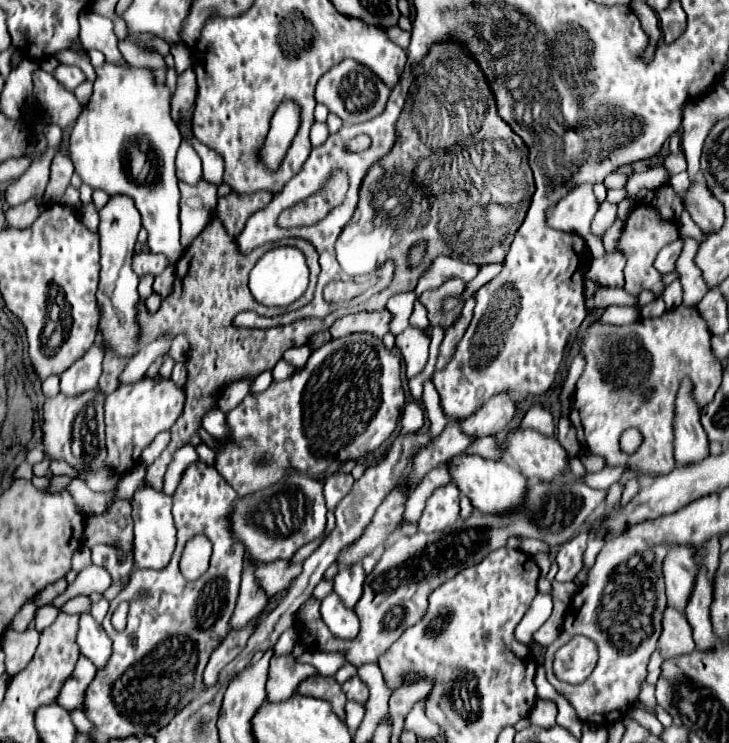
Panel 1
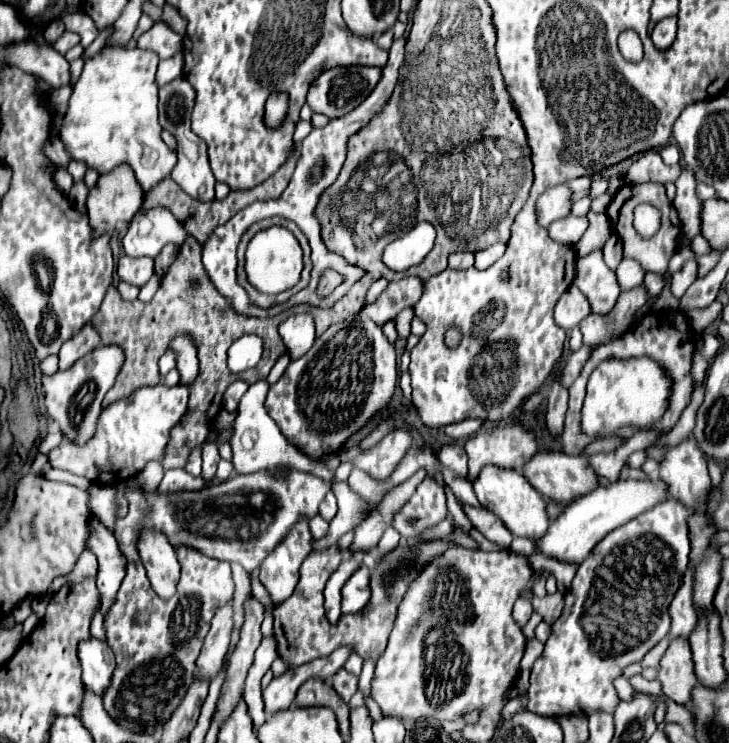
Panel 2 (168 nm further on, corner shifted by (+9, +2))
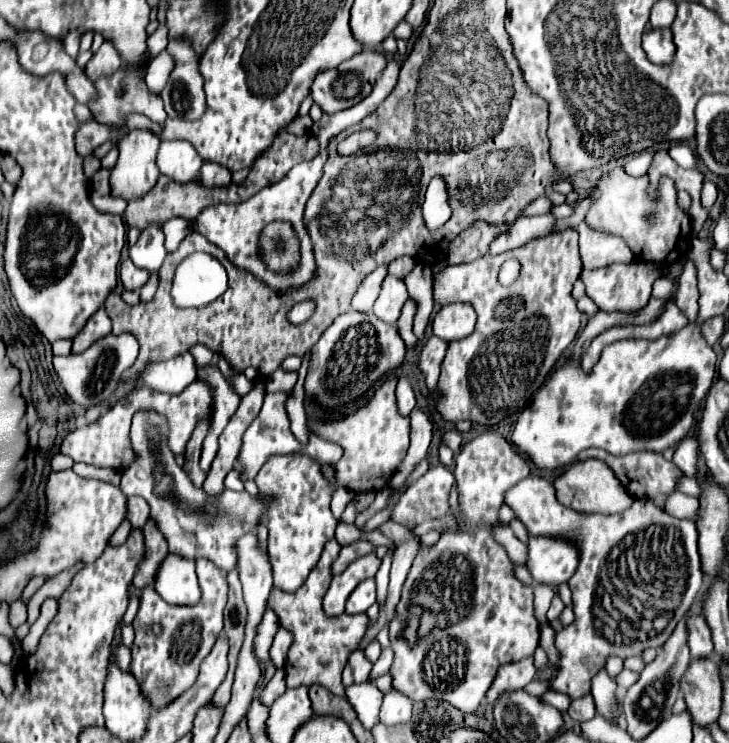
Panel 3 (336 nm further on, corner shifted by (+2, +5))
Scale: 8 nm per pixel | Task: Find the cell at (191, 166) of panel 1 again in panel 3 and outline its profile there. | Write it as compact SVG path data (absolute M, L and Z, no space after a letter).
M135 113L127 118L127 127L129 130L145 129L155 135L161 135L161 131L163 131L163 123L155 123L146 116Z

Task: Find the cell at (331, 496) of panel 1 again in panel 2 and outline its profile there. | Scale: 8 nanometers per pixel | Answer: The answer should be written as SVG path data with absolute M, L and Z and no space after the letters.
M328 492L326 494L326 500L320 504L320 516L324 520L332 520L334 514L336 514L336 498L334 498L332 492Z

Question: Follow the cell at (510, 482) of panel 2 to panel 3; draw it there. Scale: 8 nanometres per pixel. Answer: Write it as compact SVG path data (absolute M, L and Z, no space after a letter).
M529 475L505 493L505 505L509 505L517 519L527 527L529 535L551 535L573 539L581 549L581 563L575 575L569 579L573 591L573 611L575 621L561 629L555 637L555 647L559 651L557 673L551 679L551 689L565 693L571 701L581 699L591 693L591 679L605 669L609 657L617 655L621 659L641 655L645 649L661 649L669 639L669 633L677 627L677 621L689 613L695 597L703 587L701 561L691 561L691 519L677 519L655 507L651 501L637 499L629 511L619 515L583 515L565 509L557 497L551 481Z

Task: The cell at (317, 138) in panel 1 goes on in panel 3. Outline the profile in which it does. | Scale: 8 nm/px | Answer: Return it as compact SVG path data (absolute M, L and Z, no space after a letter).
M307 115L307 117L297 117L297 119L287 127L287 131L293 133L293 135L305 135L305 133L311 131L311 125L313 125L313 121L311 121L309 115Z

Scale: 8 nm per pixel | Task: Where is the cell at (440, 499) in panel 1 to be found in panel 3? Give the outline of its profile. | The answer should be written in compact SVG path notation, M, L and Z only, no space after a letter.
M431 467L399 497L391 519L415 529L425 517L443 517L449 511L449 493L453 483L455 477L447 467Z

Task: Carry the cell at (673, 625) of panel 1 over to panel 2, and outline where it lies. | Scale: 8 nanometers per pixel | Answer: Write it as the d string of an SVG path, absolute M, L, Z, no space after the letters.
M672 640L664 658L660 660L658 680L662 692L676 704L688 706L692 702L692 690L698 684L694 674L694 662L688 640Z

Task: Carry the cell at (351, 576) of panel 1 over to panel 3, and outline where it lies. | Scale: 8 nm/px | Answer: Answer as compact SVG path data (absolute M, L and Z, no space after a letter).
M365 579L357 585L357 589L349 595L347 605L345 605L345 613L349 615L357 615L357 613L365 613L373 603L375 603L375 579Z

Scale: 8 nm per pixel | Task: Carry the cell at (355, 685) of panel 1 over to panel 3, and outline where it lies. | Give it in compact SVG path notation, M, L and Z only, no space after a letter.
M353 651L353 653L349 655L349 661L347 661L345 671L343 671L343 685L349 687L349 685L355 685L355 683L367 681L371 667L373 667L373 665L365 659L363 651Z

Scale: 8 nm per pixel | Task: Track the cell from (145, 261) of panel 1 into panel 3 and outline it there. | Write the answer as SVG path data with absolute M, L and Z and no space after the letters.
M125 259L121 263L121 269L119 269L119 279L121 279L125 289L139 291L149 281L149 273L145 273L145 269L135 267L131 259Z

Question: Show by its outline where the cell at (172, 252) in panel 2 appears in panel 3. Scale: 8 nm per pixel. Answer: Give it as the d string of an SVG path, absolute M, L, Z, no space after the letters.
M181 217L169 219L163 225L163 233L165 233L165 249L167 253L175 253L181 245L181 241L193 231L193 225Z

